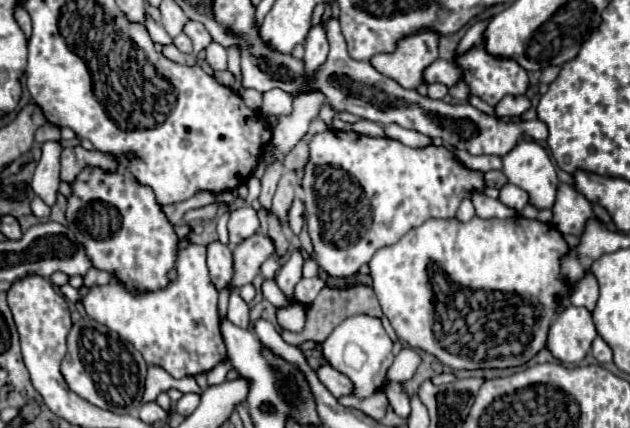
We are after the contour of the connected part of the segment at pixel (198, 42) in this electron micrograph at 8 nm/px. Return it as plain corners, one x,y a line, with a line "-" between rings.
189,20
189,22
185,24
185,30
183,30
183,32
191,38
193,48
195,48
197,54
199,54
201,50
205,50
205,48
213,42
213,38
211,38
209,32
205,30
205,26
201,26
201,22
193,22
193,20

